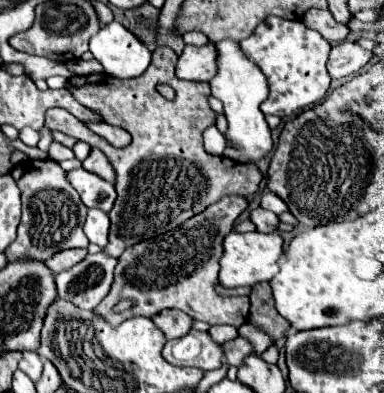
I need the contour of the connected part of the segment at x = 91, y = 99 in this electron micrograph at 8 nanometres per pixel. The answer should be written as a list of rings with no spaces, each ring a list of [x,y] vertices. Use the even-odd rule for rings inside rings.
[[[159,46],[153,52],[153,62],[147,72],[137,78],[117,80],[109,74],[91,74],[67,80],[69,92],[81,104],[99,110],[107,124],[129,130],[133,142],[127,148],[119,150],[111,146],[105,138],[93,134],[81,120],[65,120],[65,110],[61,108],[51,108],[45,114],[45,126],[99,148],[117,172],[117,202],[109,214],[109,244],[103,248],[103,252],[113,258],[119,258],[127,246],[151,238],[153,232],[149,222],[155,222],[155,236],[165,234],[223,196],[255,194],[263,180],[263,172],[255,164],[239,164],[225,156],[211,156],[205,152],[201,132],[215,122],[215,112],[207,102],[209,84],[177,78],[177,58],[179,56],[171,48]],[[157,84],[169,84],[175,90],[175,100],[165,100],[157,92]]]

